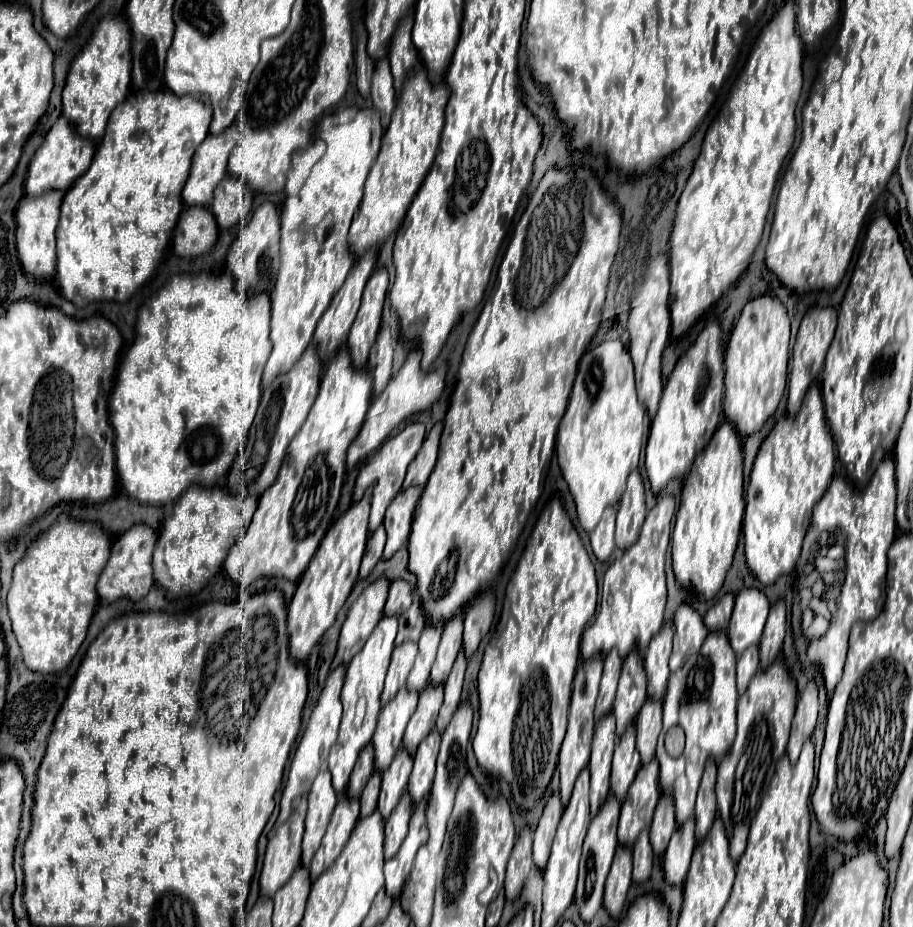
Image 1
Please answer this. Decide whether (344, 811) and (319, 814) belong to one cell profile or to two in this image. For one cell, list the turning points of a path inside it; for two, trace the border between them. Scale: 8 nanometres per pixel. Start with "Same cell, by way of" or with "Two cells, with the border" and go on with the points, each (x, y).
Two cells, with the border (309, 869), (313, 856), (315, 855), (315, 852), (319, 849), (322, 839), (324, 838), (325, 832), (327, 831), (331, 816), (333, 815), (339, 796)

